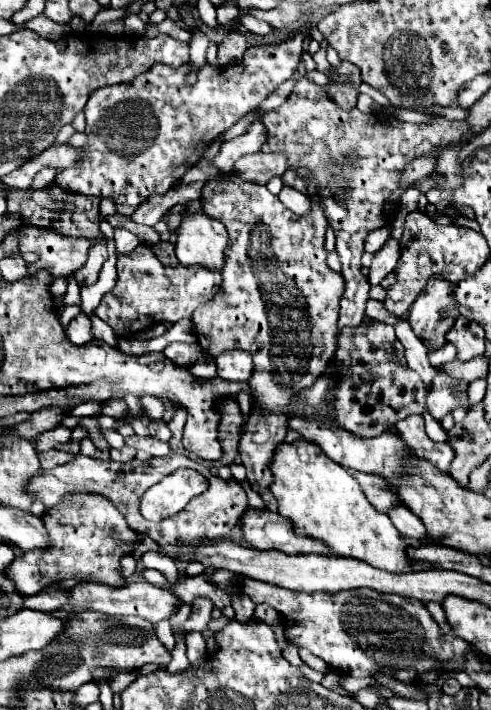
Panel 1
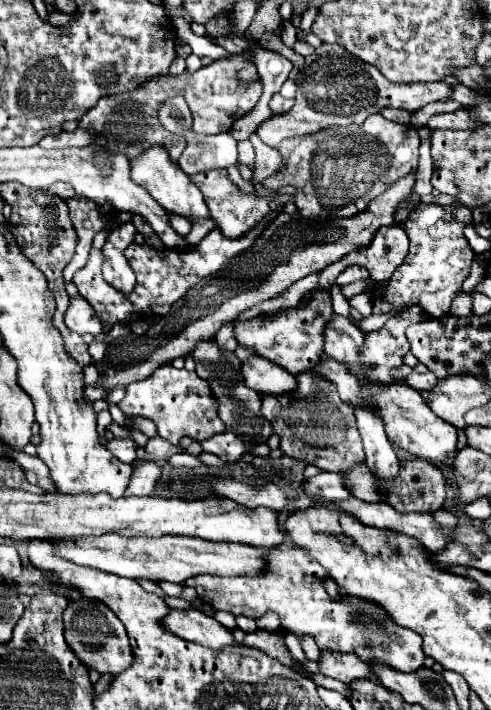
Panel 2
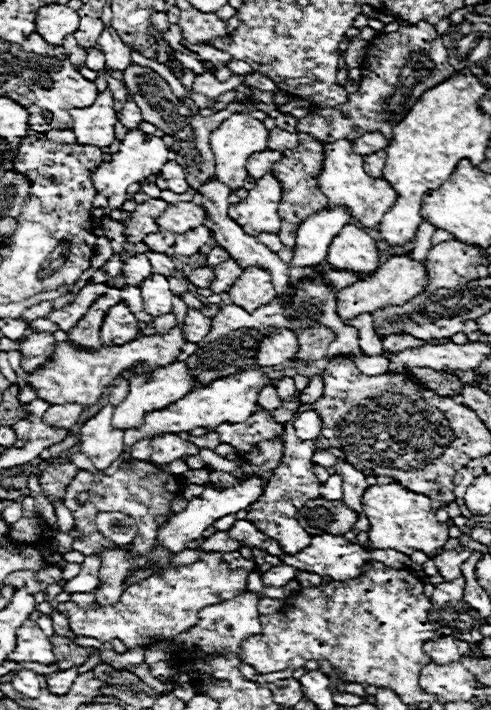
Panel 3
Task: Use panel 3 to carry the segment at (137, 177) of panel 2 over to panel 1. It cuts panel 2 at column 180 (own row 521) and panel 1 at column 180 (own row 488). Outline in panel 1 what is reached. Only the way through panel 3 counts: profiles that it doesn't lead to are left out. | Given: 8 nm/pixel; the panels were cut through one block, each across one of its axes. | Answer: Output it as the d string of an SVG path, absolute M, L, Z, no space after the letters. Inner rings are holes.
M178 206L182 222L178 228L176 258L182 266L200 264L212 270L222 270L224 248L228 244L228 232L222 222L208 218L204 212L186 214L188 206Z

